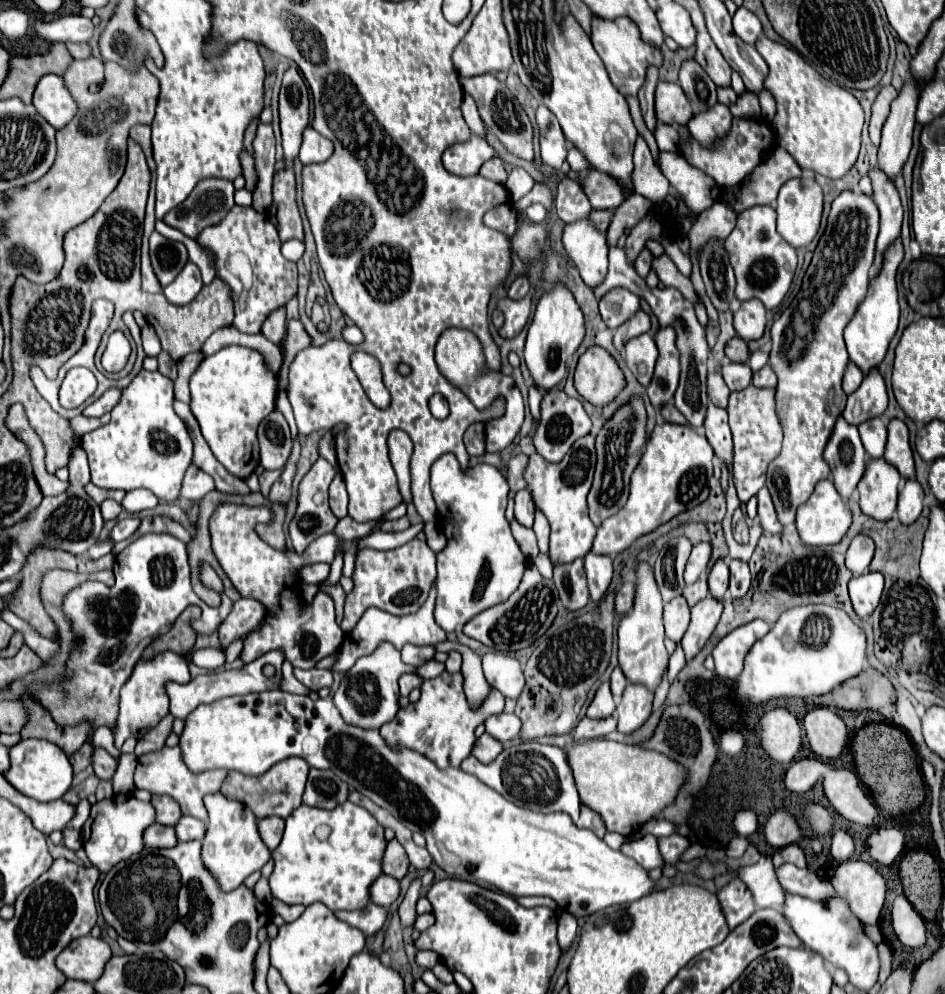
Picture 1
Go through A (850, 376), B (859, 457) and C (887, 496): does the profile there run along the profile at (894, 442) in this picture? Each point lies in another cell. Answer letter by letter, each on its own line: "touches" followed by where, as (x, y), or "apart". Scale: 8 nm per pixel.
A: apart
B: apart
C: touches (894, 466)

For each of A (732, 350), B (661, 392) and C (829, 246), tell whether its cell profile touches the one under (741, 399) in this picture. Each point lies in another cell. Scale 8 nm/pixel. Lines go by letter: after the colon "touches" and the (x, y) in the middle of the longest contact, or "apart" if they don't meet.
A: apart
B: apart
C: touches (782, 435)

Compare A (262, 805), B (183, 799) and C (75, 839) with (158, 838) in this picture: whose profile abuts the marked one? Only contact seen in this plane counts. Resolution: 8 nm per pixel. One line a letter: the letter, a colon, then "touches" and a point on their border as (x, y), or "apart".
A: apart
B: apart
C: apart

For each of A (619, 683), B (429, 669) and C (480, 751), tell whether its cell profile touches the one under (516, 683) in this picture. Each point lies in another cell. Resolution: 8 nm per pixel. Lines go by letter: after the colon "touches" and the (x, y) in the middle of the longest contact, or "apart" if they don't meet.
A: apart
B: apart
C: apart

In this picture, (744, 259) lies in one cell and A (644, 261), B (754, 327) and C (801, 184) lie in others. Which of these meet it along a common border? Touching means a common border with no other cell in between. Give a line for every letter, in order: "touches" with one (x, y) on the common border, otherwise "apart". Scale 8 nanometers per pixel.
A: apart
B: touches (759, 301)
C: touches (779, 233)

